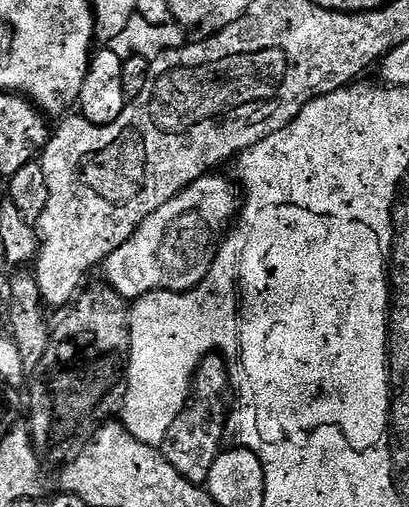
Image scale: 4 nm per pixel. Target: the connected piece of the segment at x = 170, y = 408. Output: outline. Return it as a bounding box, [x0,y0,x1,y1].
[122,290,219,444]

